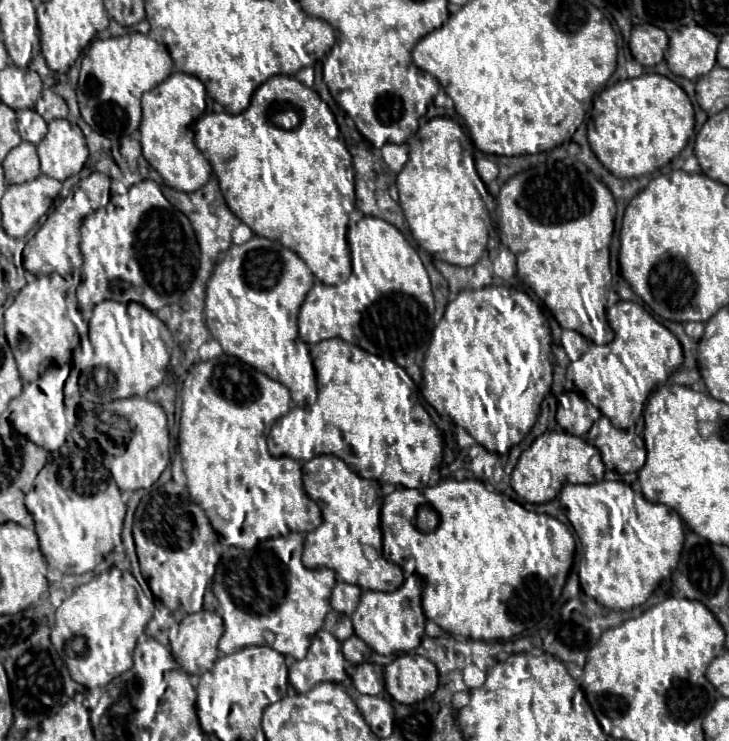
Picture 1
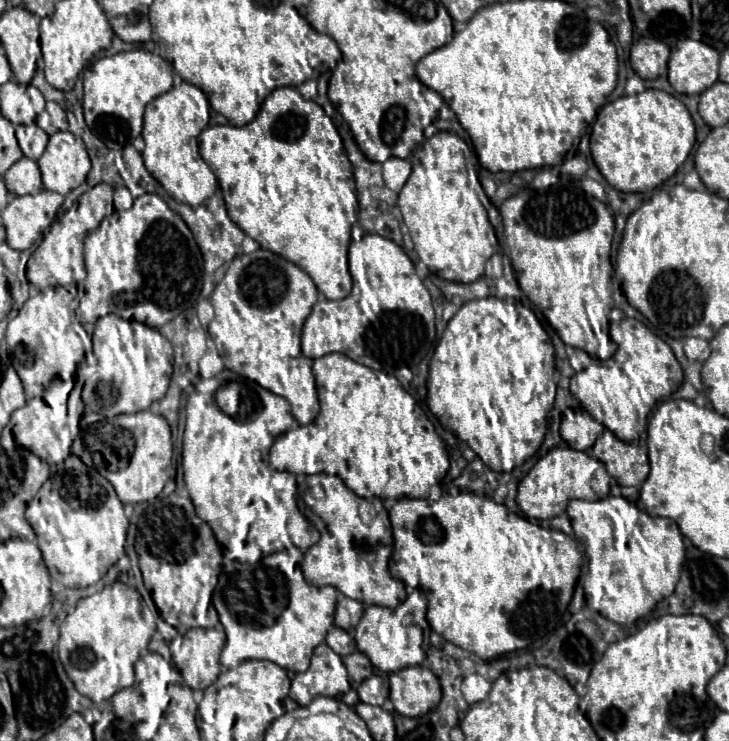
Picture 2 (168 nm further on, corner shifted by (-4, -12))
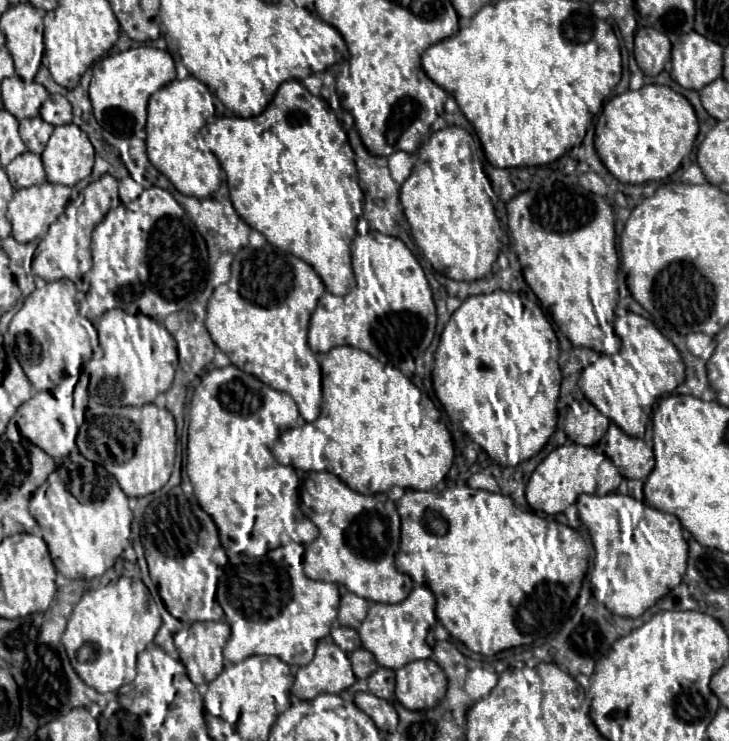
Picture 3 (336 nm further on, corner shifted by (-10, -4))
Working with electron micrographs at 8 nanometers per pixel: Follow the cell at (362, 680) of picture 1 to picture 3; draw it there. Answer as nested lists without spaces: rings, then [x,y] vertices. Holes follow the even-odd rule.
[[[378,668],[370,678],[368,678],[368,690],[384,700],[392,700],[394,696],[394,670],[388,668]]]

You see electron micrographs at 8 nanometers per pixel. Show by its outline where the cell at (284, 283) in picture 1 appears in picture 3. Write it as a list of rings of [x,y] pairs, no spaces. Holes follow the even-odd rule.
[[[264,244],[258,250],[248,246],[234,256],[232,278],[214,290],[206,314],[206,328],[210,336],[216,342],[216,346],[230,358],[230,362],[240,370],[260,378],[264,384],[272,386],[274,390],[288,392],[294,398],[306,422],[314,422],[318,418],[320,402],[322,402],[322,371],[316,360],[316,354],[308,346],[306,334],[308,334],[310,316],[318,304],[318,298],[324,292],[326,288],[320,276],[304,260],[272,244]]]

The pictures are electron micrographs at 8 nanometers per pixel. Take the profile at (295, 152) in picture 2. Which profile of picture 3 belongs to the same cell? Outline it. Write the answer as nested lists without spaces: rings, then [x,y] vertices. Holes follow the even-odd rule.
[[[288,80],[280,84],[276,96],[260,116],[217,117],[214,122],[206,124],[204,132],[208,148],[226,172],[230,200],[242,220],[246,220],[250,228],[262,232],[270,244],[306,260],[318,272],[328,292],[336,296],[348,294],[354,288],[350,244],[356,236],[357,220],[363,213],[364,193],[358,184],[354,152],[347,134],[328,102],[310,94],[302,82]]]

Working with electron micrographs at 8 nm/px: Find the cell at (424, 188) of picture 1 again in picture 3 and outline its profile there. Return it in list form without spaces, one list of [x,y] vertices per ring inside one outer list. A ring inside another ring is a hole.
[[[448,126],[444,130],[432,132],[432,138],[424,142],[416,154],[416,164],[410,178],[400,188],[400,202],[404,206],[404,216],[410,224],[412,238],[416,246],[424,252],[426,260],[440,274],[452,280],[478,280],[484,278],[492,262],[502,248],[502,229],[495,214],[495,205],[490,197],[496,197],[491,182],[483,169],[481,158],[472,153],[473,149],[482,149],[478,140],[468,134],[464,128]]]

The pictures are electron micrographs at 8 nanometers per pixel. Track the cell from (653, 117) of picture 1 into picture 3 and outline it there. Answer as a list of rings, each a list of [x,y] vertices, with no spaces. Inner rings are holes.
[[[646,84],[646,86],[642,86],[640,90],[626,90],[624,94],[612,96],[612,98],[603,105],[602,114],[598,116],[598,122],[596,122],[596,140],[594,140],[594,144],[596,144],[596,150],[598,150],[600,160],[604,162],[604,166],[608,168],[608,172],[610,172],[614,178],[618,178],[618,180],[624,182],[624,184],[644,184],[644,182],[650,182],[650,180],[664,180],[664,178],[668,178],[668,176],[680,166],[682,158],[690,154],[690,150],[694,148],[694,142],[696,142],[696,136],[698,136],[698,120],[696,120],[696,112],[694,112],[692,104],[690,104],[682,94],[674,92],[674,90],[668,88],[668,86]]]

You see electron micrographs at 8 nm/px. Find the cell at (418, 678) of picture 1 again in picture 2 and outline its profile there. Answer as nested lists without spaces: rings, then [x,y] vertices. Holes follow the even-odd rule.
[[[408,666],[390,676],[390,700],[402,716],[424,716],[438,706],[442,688],[430,668]]]

